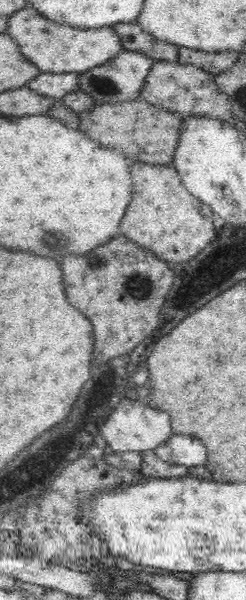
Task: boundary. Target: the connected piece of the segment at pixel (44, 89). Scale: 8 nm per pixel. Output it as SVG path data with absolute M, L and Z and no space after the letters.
M44 72L30 80L28 88L46 98L60 101L66 94L78 89L78 76L76 72L62 74Z

